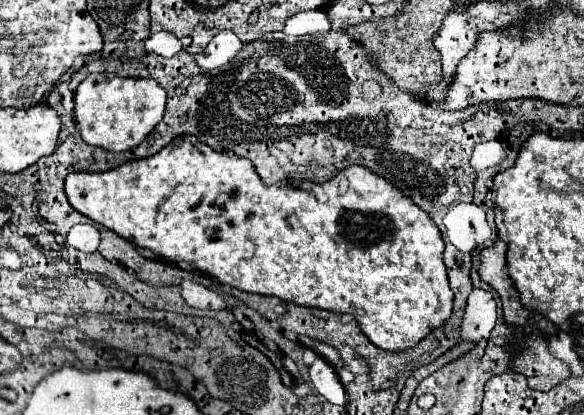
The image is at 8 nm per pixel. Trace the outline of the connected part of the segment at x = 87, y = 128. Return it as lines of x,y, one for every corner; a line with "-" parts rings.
89,74
75,90
75,120
81,138
109,152
125,152
139,146
163,120
165,90
149,78
121,78
115,74

